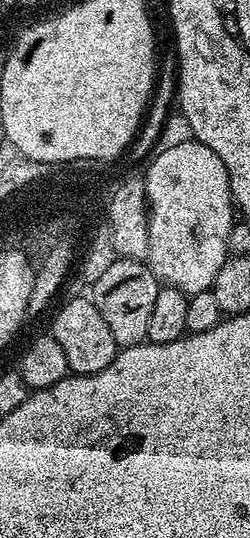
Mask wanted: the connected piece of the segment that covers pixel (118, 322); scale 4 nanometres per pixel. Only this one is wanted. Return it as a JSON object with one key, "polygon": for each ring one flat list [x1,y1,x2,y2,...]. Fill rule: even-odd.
{"polygon":[[118,257,111,268,91,284,91,297,99,316,103,316,111,336,115,336,118,347,137,346,147,339,147,324,155,308,155,296,159,280,144,261]]}

